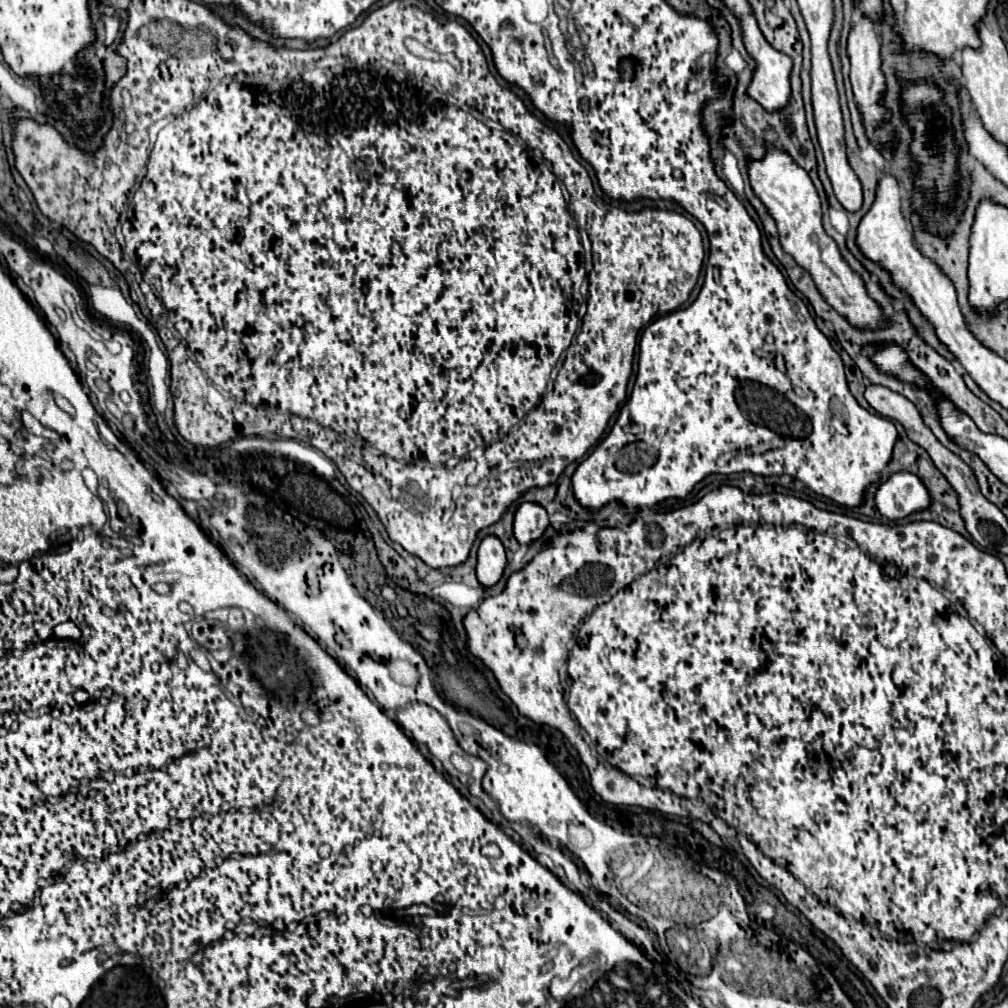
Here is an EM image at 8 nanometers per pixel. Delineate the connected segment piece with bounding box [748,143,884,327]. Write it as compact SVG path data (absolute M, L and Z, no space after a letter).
M768 143L762 159L748 159L748 177L752 191L766 205L770 217L778 225L780 243L786 253L794 257L794 261L810 271L816 281L818 291L824 299L850 323L858 327L878 327L884 325L884 315L878 305L868 297L864 289L864 281L856 275L848 263L842 259L838 245L826 231L822 229L822 209L820 199L814 189L808 173L794 163L794 159L780 147Z

